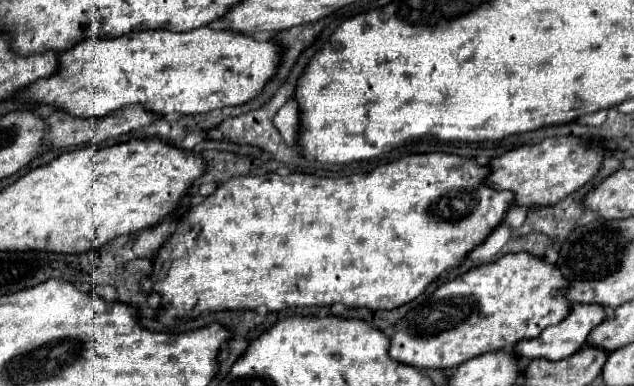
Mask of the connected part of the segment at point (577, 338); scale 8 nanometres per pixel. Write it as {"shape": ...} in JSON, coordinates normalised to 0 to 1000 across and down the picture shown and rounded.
{"shape":[[[899,793],[899,813],[877,845],[864,845],[852,876],[823,881],[811,896],[811,922],[817,938],[833,938],[842,927],[886,933],[896,917],[915,907],[937,845],[956,824],[950,793]]]}

